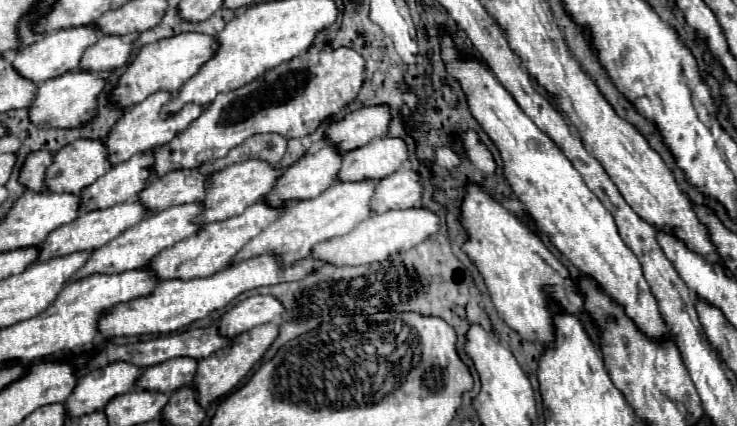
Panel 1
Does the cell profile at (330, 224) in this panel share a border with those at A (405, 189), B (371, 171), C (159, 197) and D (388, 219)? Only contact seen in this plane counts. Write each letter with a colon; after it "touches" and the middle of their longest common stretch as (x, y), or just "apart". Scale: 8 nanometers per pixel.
A: touches (372, 198)
B: touches (358, 180)
C: apart
D: touches (338, 235)

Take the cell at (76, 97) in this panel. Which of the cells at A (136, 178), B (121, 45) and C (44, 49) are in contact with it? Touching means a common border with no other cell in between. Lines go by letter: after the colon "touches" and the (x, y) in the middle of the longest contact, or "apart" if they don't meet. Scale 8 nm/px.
A: apart
B: touches (90, 71)
C: touches (68, 71)

